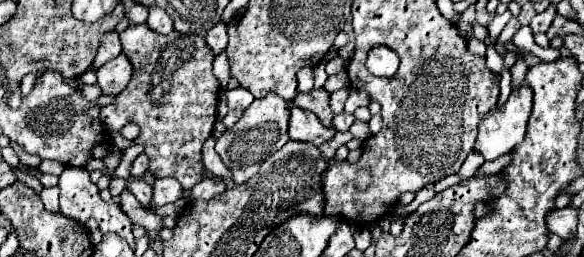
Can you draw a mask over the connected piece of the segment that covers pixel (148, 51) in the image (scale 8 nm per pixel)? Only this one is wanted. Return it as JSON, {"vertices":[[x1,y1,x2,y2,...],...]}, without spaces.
{"vertices":[[146,24,128,26,120,34,122,52,134,66,130,84,116,96,116,102,102,108,102,122,108,126,124,126,136,122,142,128,142,134,136,138,136,144,144,146,146,156,150,158,150,172,156,178,176,178,184,190,190,190,196,182,202,180,202,144,212,134,216,122,218,106,218,80,212,74,212,50,206,46,202,36,180,36,180,32,170,32,166,36,152,32]]}

